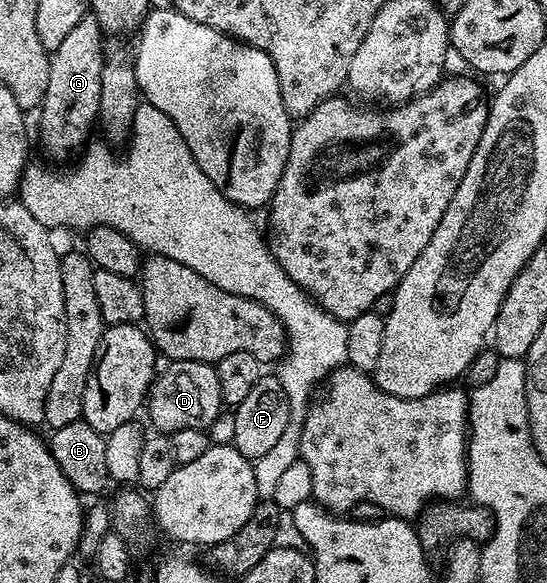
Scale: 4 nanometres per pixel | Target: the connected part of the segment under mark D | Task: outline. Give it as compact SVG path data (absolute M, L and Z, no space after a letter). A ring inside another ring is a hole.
M173 361L166 366L168 369L156 376L151 392L147 394L145 402L145 417L151 420L151 429L160 433L172 435L182 428L210 430L211 424L224 412L223 395L221 393L221 379L217 377L214 364L209 361Z

